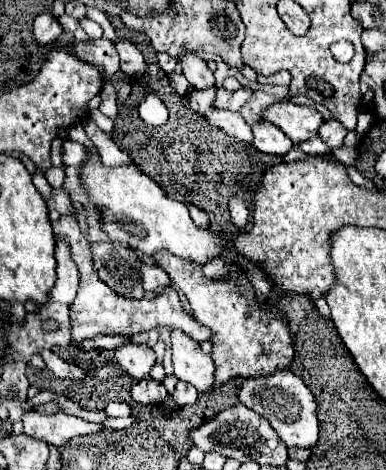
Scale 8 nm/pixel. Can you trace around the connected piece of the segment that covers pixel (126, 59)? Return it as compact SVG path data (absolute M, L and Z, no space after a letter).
M117 39L115 47L117 47L119 57L121 57L121 71L135 77L135 79L139 79L147 71L147 63L145 63L141 51L125 39Z

